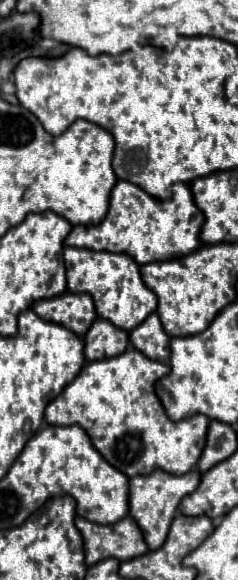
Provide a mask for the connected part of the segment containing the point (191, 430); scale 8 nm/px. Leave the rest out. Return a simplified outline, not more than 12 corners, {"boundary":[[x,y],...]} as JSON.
{"boundary":[[92,361],[46,407],[128,477],[184,475],[210,419],[168,419],[168,363]]}

